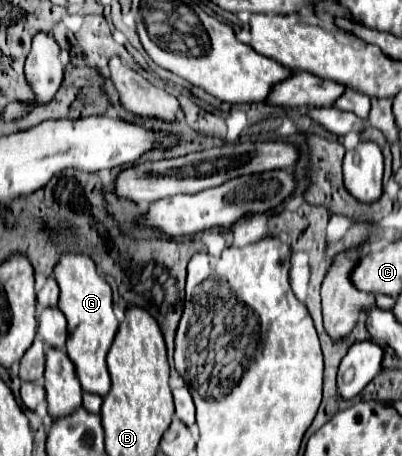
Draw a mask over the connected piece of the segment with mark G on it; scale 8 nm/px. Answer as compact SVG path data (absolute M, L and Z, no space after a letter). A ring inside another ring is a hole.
M64 251L54 267L54 277L60 285L60 303L68 319L68 343L66 351L70 361L76 365L76 375L80 385L88 393L106 397L110 391L110 375L106 367L106 355L118 331L118 321L112 307L112 289L100 277L92 257L80 251Z

